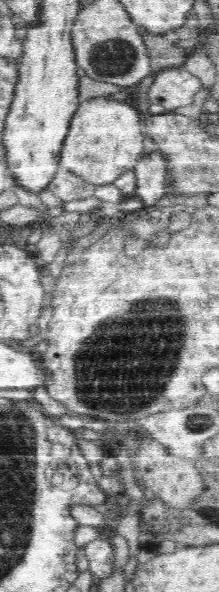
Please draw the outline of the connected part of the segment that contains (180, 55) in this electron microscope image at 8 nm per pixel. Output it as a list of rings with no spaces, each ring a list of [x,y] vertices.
[[[139,26],[139,33],[148,49],[151,72],[158,73],[161,69],[172,66],[184,67],[186,58],[190,55],[187,48],[170,42],[166,34],[154,34]]]

